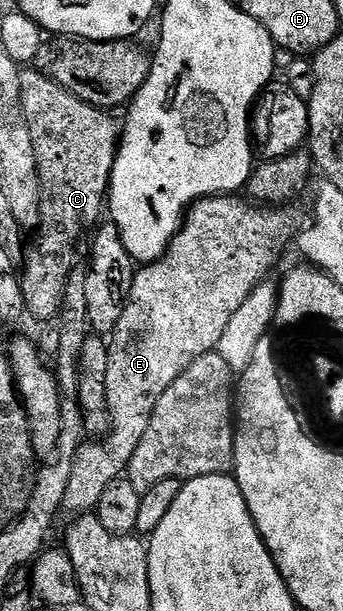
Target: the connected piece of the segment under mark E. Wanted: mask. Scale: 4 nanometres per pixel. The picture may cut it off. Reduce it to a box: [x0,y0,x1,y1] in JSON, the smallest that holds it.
[64,194,296,513]

